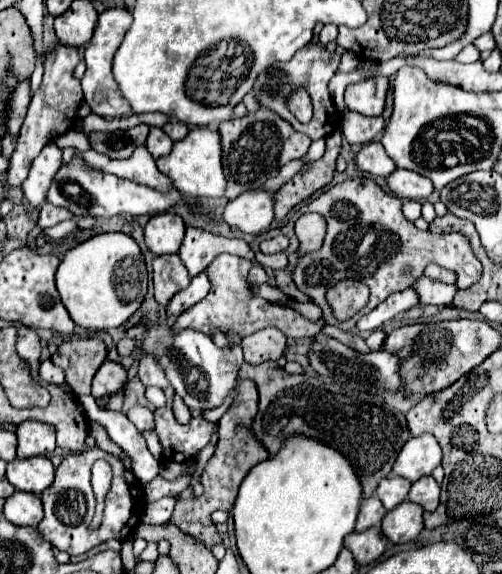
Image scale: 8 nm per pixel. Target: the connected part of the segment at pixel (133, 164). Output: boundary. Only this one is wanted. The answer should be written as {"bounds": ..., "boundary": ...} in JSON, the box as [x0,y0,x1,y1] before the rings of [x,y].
{"bounds":[73,146,171,190],"boundary":[[[139,146],[131,158],[127,160],[109,160],[103,156],[95,156],[93,150],[85,150],[85,152],[75,152],[73,158],[83,158],[89,166],[103,170],[103,172],[111,172],[117,174],[121,178],[157,188],[157,190],[169,190],[171,188],[171,180],[167,176],[163,176],[161,172],[157,172],[155,160],[153,156],[147,152],[145,146]]]}

